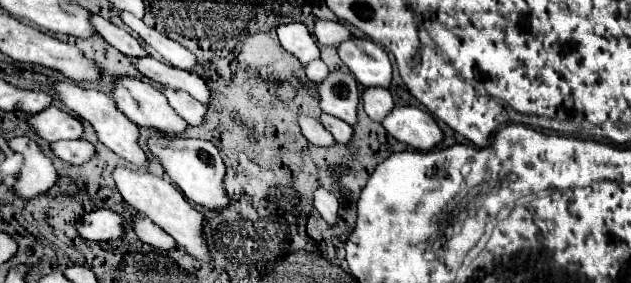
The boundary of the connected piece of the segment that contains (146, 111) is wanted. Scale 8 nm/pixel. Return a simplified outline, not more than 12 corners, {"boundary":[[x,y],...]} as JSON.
{"boundary":[[117,76],[111,100],[135,124],[181,136],[189,126],[153,86]]}

